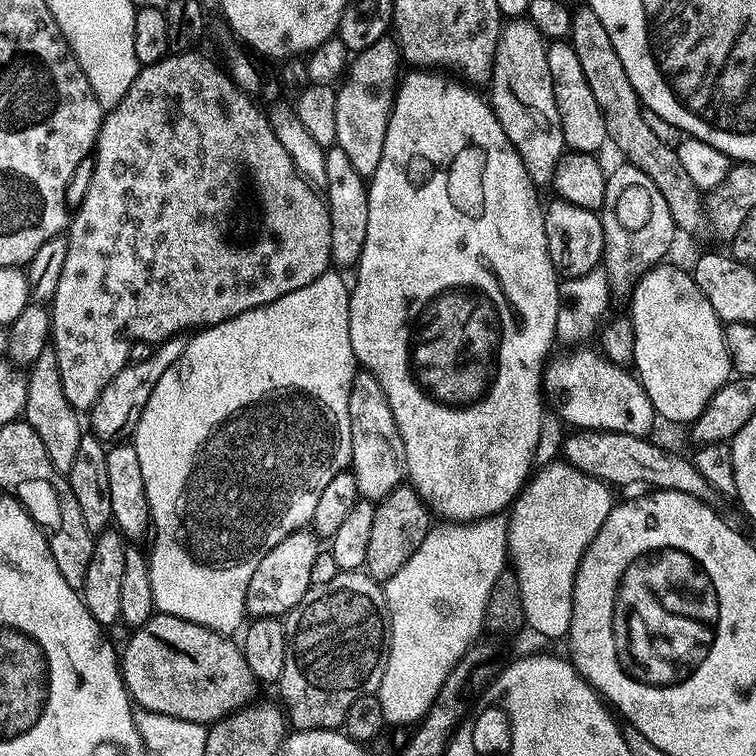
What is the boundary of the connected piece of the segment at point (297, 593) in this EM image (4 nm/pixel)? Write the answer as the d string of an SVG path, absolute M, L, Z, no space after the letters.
M312 530L291 532L262 562L258 562L258 570L254 570L254 578L250 578L250 586L246 592L246 612L249 617L259 618L262 616L283 617L291 612L298 602L307 594L312 587L310 569L314 567L314 558L322 551L322 544L317 533Z

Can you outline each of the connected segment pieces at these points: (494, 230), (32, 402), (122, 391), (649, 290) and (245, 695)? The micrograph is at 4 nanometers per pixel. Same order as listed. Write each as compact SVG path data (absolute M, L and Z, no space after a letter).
M440 70L408 71L412 72L405 71L397 83L386 130L386 146L382 146L382 162L378 162L378 170L368 184L370 223L366 226L366 246L362 246L360 262L355 265L356 284L354 280L348 298L350 346L355 359L364 363L361 365L378 378L388 395L394 422L398 422L398 430L406 446L406 476L411 487L423 497L437 517L440 515L440 518L452 522L478 520L481 516L503 513L503 508L507 509L520 495L533 471L540 427L546 415L542 377L546 361L553 351L552 342L557 339L555 322L558 319L561 281L546 242L545 205L542 200L540 204L536 197L538 188L526 174L526 166L522 166L522 158L514 150L510 138L506 138L491 103L485 97L483 100L475 87L455 75Z
M50 348L45 349L31 364L27 377L27 406L23 410L24 418L34 427L38 438L42 441L42 446L46 447L46 454L51 464L66 474L74 464L78 442L84 432L83 429L80 429L77 411L66 402L55 352Z
M183 335L169 336L168 339L159 341L151 349L151 356L145 361L125 363L124 369L118 374L114 374L114 378L108 383L96 405L90 409L90 416L92 416L91 431L98 439L112 442L123 437L120 436L123 432L131 433L135 429L146 402L150 402L150 394L154 390L158 378L162 378L162 374L166 374L166 370L170 370L170 366L179 362L187 345L188 340Z
M668 262L655 266L636 281L630 293L634 326L634 354L632 364L635 375L646 390L652 411L657 416L670 419L679 426L691 425L702 414L710 398L733 375L732 363L724 341L724 324L714 314L714 306L702 294L702 290L687 271L671 268Z
M165 612L153 614L131 635L128 645L122 648L122 655L119 657L120 674L124 678L129 697L141 709L211 726L253 699L254 677L250 666L246 666L241 645L232 641L235 639Z

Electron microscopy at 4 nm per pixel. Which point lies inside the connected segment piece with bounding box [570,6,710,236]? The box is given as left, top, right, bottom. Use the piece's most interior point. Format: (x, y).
(628, 130)

